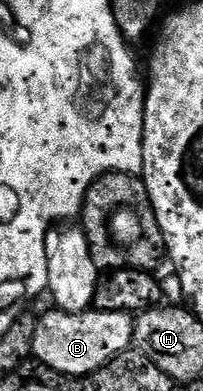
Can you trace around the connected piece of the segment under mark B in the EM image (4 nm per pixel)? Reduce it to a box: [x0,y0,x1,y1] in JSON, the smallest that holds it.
[32,309,134,375]

